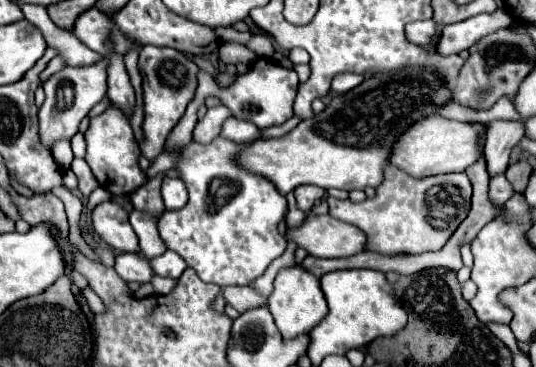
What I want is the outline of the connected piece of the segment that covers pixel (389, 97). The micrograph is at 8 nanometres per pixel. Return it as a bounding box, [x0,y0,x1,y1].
[237,67,451,195]

